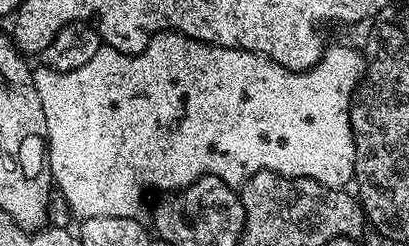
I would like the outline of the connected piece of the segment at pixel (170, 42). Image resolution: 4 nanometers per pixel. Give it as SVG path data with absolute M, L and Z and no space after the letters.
M165 30L156 33L147 41L146 47L143 50L137 51L135 54L120 52L117 48L109 48L107 46L100 46L96 48L94 58L90 58L90 62L86 62L86 66L78 66L78 70L70 70L69 72L55 72L53 68L46 68L43 66L37 67L32 73L32 81L38 90L38 98L42 98L42 114L46 114L46 130L48 131L48 170L52 174L53 185L60 191L66 198L68 209L72 212L73 217L77 221L89 220L90 218L136 218L141 214L140 211L144 208L144 192L148 192L151 188L157 188L157 193L171 194L182 188L189 188L192 183L198 178L203 176L217 176L222 178L222 182L233 186L242 186L254 174L259 172L277 172L283 176L297 176L298 178L310 178L314 182L318 182L327 188L343 189L344 184L355 177L356 171L354 170L354 138L352 137L352 127L350 126L350 114L348 111L352 108L352 97L356 93L361 80L365 74L365 53L358 47L351 48L348 44L336 44L333 46L325 47L323 58L315 64L314 67L309 68L307 72L291 72L289 68L284 68L278 62L274 62L268 56L259 56L256 52L248 52L244 48L224 48L221 44L207 44L204 40L195 40L189 36L184 36L175 30Z

